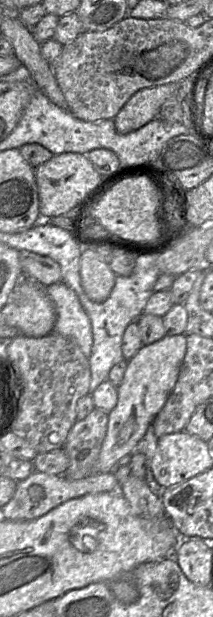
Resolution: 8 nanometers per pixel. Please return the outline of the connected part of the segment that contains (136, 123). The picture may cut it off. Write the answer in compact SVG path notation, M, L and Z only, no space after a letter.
M178 83L139 90L113 118L117 133L130 133L157 118L162 105L171 97L178 99Z

